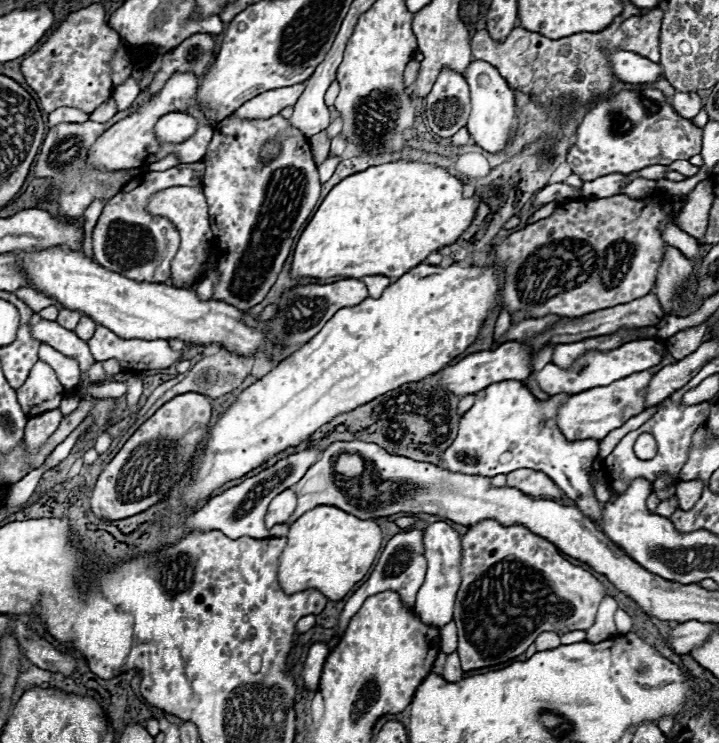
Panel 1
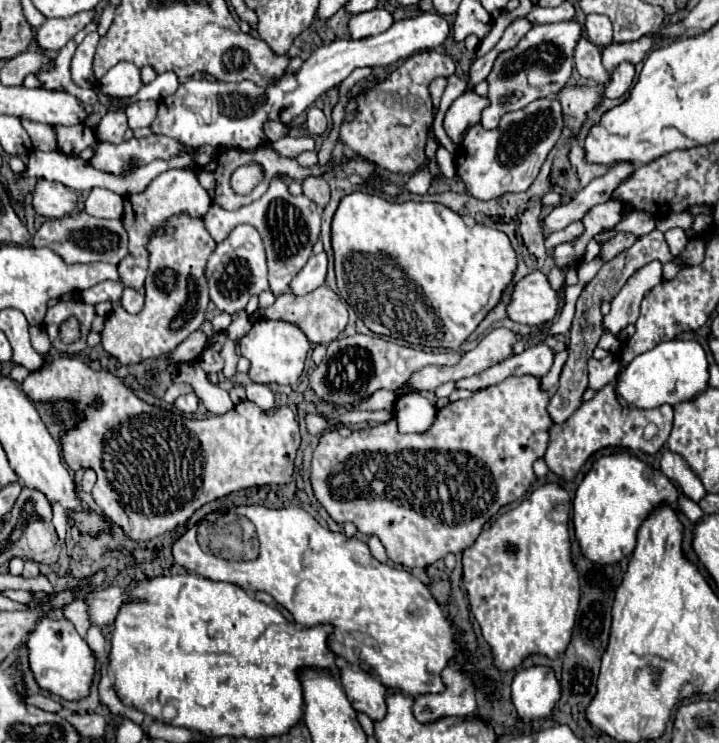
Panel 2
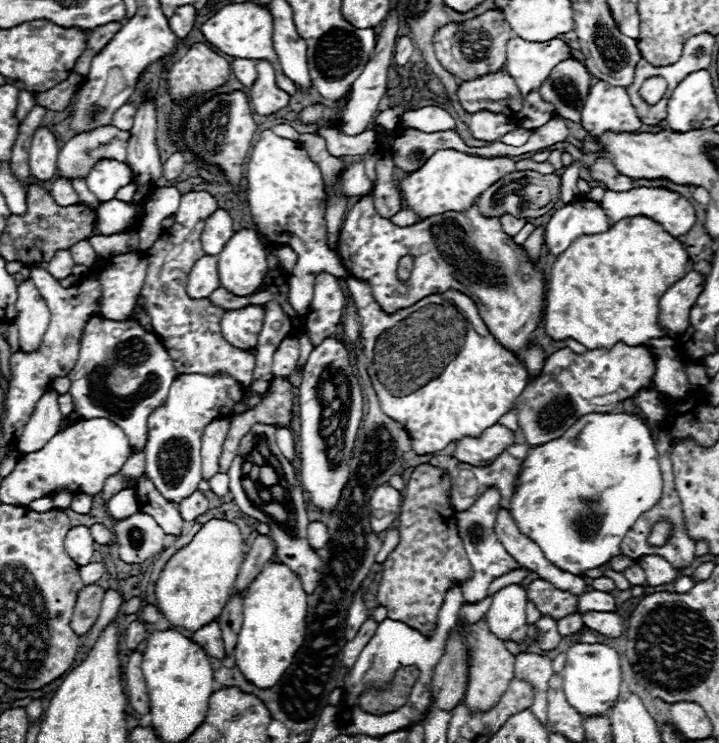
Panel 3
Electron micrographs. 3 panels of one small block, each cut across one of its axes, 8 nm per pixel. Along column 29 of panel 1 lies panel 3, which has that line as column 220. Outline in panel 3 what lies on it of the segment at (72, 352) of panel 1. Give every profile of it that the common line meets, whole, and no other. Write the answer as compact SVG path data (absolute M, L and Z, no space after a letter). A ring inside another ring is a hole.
M244 306L238 310L228 310L220 322L224 338L242 350L252 350L260 334L264 320L262 306Z

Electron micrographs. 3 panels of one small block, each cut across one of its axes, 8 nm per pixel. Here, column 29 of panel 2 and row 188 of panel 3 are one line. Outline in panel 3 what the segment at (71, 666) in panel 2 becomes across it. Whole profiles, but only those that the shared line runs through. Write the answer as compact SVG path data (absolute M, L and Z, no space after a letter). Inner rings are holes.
M634 188L628 192L606 190L600 204L602 204L602 210L606 212L606 216L610 216L610 222L618 222L622 218L646 216L646 218L652 218L654 222L662 224L662 228L666 228L666 232L670 232L670 236L674 236L674 238L686 234L696 222L694 206L684 196L664 190L664 188Z

